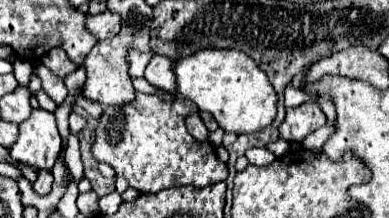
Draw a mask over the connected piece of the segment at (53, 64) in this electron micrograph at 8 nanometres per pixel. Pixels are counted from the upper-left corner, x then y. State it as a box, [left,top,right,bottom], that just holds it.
[41,48,77,78]

